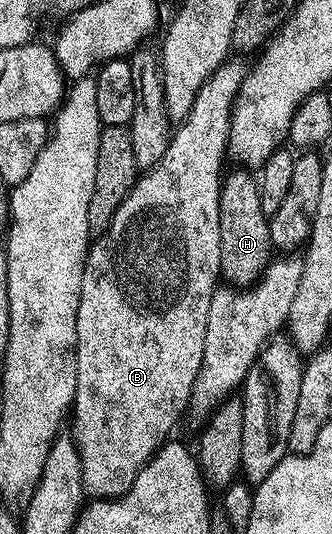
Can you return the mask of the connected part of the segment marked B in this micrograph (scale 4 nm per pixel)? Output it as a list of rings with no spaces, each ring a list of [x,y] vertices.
[[[229,58],[214,70],[214,74],[198,90],[194,98],[194,106],[190,106],[190,114],[175,125],[168,141],[166,154],[152,168],[147,169],[137,179],[135,186],[126,194],[122,206],[114,214],[110,226],[99,237],[100,240],[91,245],[86,258],[86,266],[82,274],[82,298],[78,302],[78,346],[76,347],[76,402],[71,435],[78,446],[78,454],[82,458],[82,486],[89,497],[97,500],[112,500],[115,496],[126,494],[130,486],[134,486],[134,478],[138,478],[149,458],[160,449],[160,445],[169,439],[176,419],[189,407],[192,399],[194,378],[198,378],[198,370],[202,366],[202,346],[206,346],[206,314],[210,314],[210,298],[215,294],[220,275],[220,239],[218,238],[218,206],[220,205],[220,167],[226,161],[228,131],[232,125],[232,105],[240,93],[244,77],[250,71],[249,65],[240,60]]]

